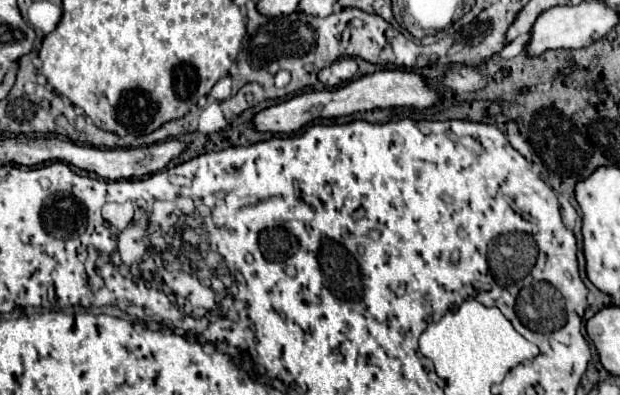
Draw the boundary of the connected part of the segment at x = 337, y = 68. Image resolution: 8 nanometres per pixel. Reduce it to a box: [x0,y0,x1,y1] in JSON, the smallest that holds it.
[317,58,357,88]

